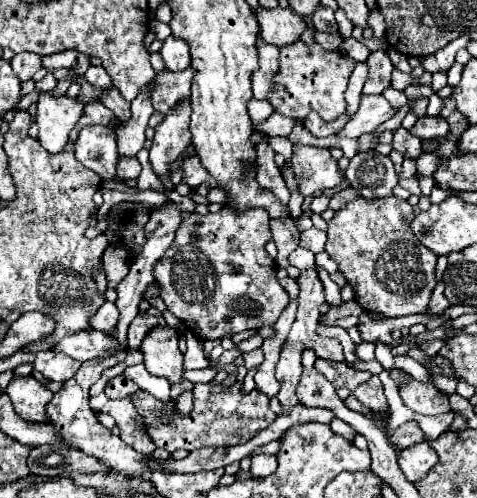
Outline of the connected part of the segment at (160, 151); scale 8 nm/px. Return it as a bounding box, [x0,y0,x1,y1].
[150,100,192,190]

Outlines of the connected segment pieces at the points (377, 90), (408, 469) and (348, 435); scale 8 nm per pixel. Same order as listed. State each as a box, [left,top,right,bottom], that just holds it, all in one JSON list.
[[364,50,394,94],[398,442,436,482],[330,417,356,441]]

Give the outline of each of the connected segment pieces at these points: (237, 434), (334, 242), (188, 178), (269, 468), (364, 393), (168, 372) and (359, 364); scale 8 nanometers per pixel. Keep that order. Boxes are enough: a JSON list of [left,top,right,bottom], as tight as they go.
[[132,382,276,452],[326,196,438,318],[182,156,220,190],[250,453,278,477],[353,376,388,414],[140,324,182,384],[347,359,383,375]]

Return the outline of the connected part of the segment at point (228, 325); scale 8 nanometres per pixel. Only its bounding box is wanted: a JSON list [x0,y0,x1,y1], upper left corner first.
[154,206,290,340]

